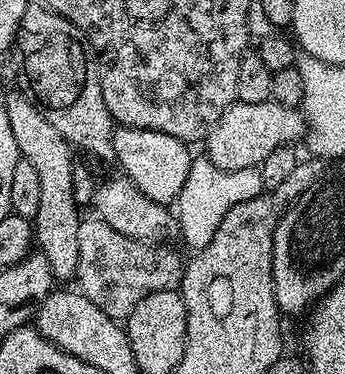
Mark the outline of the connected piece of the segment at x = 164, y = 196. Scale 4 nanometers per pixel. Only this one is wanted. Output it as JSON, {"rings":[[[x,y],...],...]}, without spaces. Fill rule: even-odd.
{"rings":[[[115,127],[114,155],[121,171],[145,196],[157,204],[173,205],[177,201],[192,159],[191,149],[185,140],[160,134],[156,130]]]}

